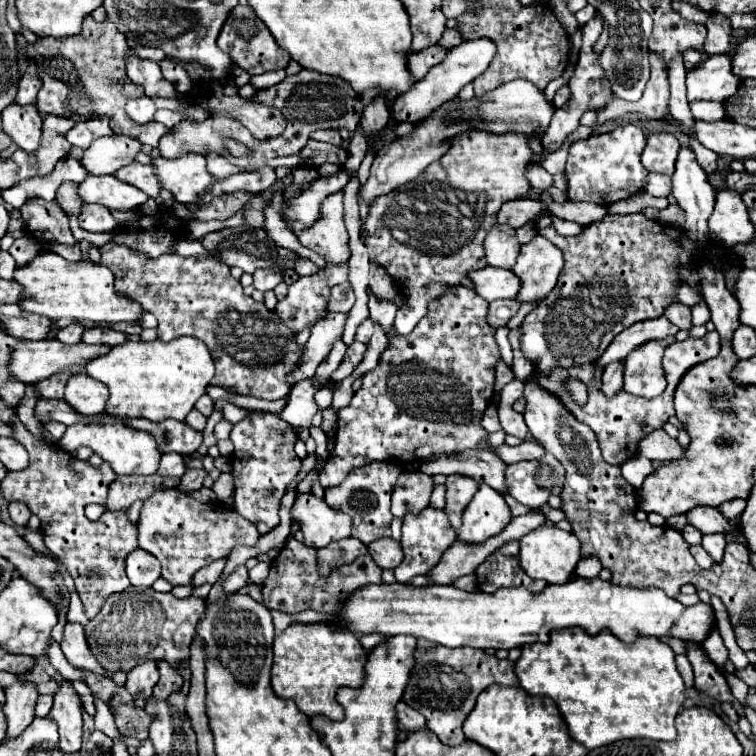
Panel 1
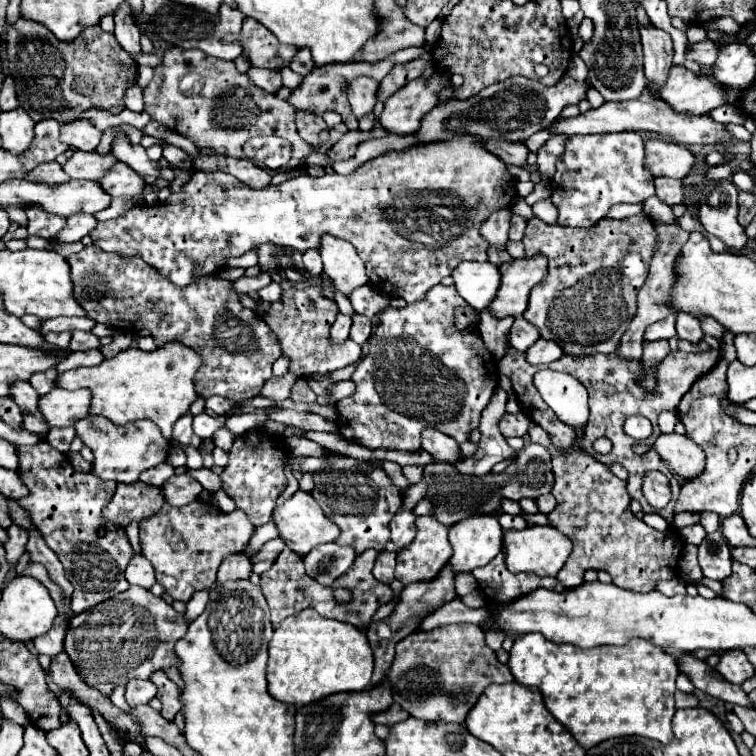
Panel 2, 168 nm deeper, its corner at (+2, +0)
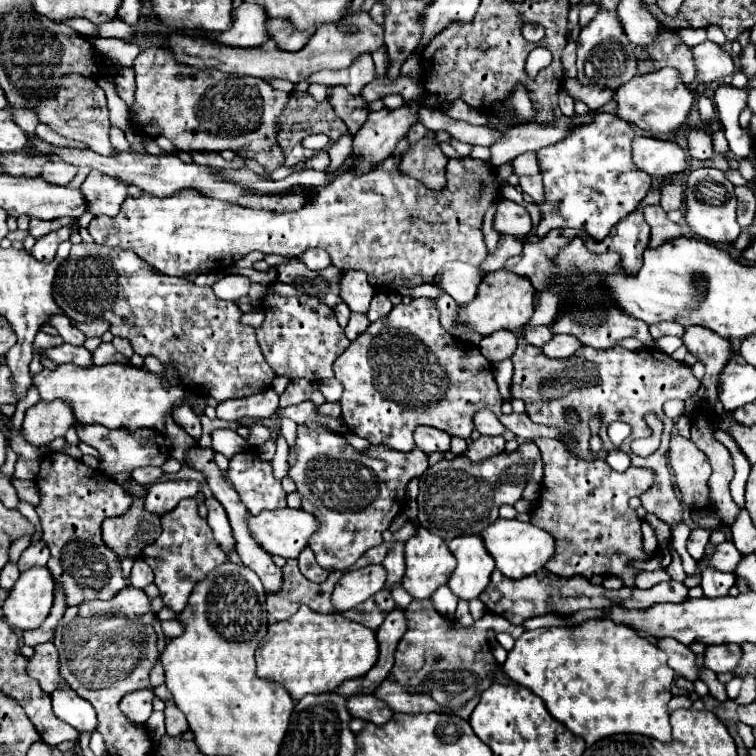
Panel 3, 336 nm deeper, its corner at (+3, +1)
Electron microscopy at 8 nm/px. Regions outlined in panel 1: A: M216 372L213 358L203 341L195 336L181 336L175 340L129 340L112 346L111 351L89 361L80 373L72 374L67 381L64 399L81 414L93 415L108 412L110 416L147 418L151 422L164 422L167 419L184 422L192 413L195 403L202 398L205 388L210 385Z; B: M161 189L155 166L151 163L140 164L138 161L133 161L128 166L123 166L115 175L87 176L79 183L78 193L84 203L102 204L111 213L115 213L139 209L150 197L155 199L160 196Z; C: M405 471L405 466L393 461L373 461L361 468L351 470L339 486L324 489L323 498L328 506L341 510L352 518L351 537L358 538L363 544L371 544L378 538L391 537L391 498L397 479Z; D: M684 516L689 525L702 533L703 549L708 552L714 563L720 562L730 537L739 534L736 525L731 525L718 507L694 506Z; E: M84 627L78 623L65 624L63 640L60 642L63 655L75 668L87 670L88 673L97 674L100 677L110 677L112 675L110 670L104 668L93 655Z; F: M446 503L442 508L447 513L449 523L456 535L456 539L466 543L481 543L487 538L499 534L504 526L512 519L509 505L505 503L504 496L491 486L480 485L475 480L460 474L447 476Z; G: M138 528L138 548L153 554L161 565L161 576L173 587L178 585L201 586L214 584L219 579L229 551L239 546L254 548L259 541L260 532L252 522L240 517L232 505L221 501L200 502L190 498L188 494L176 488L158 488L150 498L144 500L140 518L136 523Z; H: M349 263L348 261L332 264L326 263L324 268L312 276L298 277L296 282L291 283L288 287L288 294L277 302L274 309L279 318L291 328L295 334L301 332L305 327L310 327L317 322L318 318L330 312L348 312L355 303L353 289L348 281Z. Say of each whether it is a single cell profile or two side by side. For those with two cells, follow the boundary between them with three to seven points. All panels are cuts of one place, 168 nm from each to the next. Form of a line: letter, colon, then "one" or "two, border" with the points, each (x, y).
A: two, border (81, 371), (100, 380), (107, 387), (109, 395), (106, 399), (105, 410)
B: two, border (114, 175), (123, 181), (135, 185), (149, 197)
C: one
D: two, border (702, 535), (711, 532), (724, 532), (730, 536)
E: one
F: two, border (480, 485), (462, 511), (461, 524), (457, 534)
G: two, border (225, 557), (212, 561), (200, 568), (192, 576), (192, 584)
H: two, border (347, 281), (336, 283), (329, 290), (325, 306), (328, 310)

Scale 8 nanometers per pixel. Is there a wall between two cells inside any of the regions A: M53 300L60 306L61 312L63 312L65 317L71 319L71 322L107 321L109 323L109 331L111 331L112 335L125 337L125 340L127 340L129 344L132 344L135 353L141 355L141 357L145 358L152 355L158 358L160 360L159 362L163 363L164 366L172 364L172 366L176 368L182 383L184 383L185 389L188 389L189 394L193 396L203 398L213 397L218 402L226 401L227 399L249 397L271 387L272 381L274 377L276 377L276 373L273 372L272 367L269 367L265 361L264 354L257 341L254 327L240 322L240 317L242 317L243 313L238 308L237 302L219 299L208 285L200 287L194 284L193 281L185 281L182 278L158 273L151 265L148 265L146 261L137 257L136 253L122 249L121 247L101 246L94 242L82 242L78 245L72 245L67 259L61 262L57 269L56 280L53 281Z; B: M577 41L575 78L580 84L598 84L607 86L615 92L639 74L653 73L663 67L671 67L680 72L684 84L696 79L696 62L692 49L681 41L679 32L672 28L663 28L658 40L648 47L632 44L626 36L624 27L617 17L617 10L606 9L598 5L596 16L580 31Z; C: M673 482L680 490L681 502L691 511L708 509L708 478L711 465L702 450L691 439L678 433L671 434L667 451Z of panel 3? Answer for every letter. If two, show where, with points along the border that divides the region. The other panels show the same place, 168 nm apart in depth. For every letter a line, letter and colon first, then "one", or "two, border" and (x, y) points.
A: one
B: two, border (635, 46), (634, 54), (639, 73)
C: one

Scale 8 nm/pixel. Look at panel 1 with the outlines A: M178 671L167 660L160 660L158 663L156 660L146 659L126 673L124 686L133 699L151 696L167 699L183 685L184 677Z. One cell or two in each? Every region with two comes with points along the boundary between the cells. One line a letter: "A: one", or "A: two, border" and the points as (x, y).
A: two, border (157, 662), (156, 668), (159, 677), (152, 687), (152, 695)

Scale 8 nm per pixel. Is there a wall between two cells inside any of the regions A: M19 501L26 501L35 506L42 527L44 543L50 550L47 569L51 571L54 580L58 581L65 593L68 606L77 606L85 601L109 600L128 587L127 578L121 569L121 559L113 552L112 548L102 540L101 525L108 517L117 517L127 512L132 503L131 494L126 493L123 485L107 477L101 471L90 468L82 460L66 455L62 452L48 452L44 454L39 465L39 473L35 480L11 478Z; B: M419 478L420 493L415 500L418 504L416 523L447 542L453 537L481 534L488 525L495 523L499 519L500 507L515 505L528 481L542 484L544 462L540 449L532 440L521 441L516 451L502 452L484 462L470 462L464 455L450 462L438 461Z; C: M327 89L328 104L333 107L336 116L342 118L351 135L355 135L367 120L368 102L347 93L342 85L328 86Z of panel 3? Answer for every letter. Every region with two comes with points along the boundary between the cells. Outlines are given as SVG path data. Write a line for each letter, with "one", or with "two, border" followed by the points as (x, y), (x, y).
A: two, border (35, 480), (34, 484), (38, 491), (39, 500), (34, 505)
B: one
C: one

